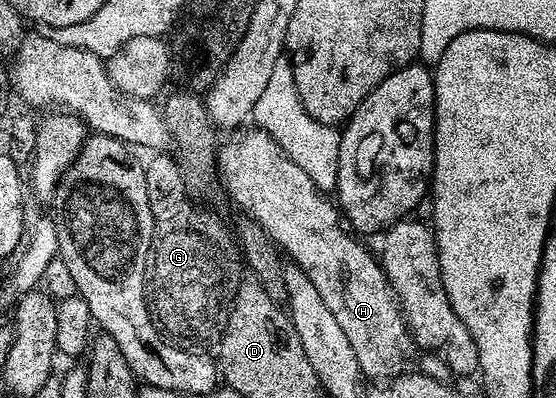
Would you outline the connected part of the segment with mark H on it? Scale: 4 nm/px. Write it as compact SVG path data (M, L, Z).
M248 129L239 131L241 134L237 142L232 142L229 146L221 145L218 150L218 174L222 182L224 178L229 196L248 213L245 215L250 216L251 221L258 223L272 237L273 242L286 254L288 252L292 257L289 259L302 267L306 276L310 276L310 280L314 280L314 288L318 288L322 300L326 300L326 308L334 312L334 320L338 320L339 327L346 332L346 337L357 356L360 373L365 379L391 380L409 373L418 354L418 345L412 337L400 303L397 302L396 294L388 283L381 263L375 257L372 259L351 238L353 235L346 229L341 211L324 199L327 198L325 191L316 187L314 180L310 180L310 176L306 176L306 172L302 172L302 168L298 168L298 164L294 164L294 160L290 160L286 152L282 152L279 144L265 130Z

